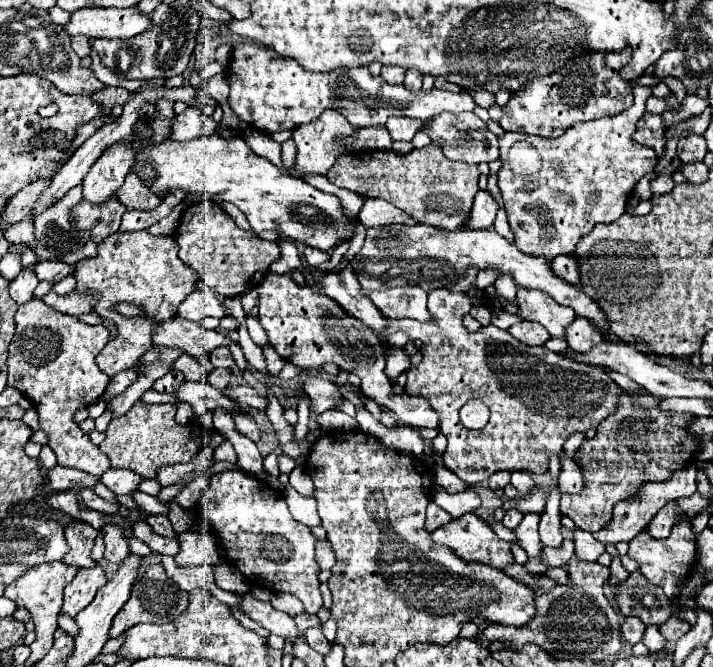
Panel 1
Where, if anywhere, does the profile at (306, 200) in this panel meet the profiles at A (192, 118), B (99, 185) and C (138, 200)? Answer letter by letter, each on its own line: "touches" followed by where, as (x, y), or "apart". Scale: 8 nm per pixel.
A: touches (192, 138)
B: touches (132, 155)
C: touches (151, 191)

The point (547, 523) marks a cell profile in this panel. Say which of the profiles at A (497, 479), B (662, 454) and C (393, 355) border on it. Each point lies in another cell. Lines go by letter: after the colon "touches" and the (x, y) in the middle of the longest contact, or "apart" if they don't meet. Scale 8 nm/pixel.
A: apart
B: touches (558, 505)
C: apart

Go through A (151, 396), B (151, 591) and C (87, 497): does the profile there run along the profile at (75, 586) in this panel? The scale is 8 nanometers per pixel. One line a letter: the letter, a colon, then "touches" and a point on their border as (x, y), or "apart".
A: apart
B: apart
C: apart

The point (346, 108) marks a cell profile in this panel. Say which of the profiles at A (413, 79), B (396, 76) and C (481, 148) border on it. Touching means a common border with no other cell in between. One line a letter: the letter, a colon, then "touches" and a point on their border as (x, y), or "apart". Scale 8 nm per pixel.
A: touches (409, 89)
B: touches (389, 82)
C: touches (449, 112)

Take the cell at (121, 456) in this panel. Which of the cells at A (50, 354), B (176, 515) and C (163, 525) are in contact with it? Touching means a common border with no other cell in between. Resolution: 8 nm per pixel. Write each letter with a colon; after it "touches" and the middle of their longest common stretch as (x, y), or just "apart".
A: touches (104, 454)
B: apart
C: apart

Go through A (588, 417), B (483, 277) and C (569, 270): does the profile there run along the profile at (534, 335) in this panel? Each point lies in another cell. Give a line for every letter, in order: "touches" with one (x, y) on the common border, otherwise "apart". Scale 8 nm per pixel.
A: touches (521, 341)
B: apart
C: apart

